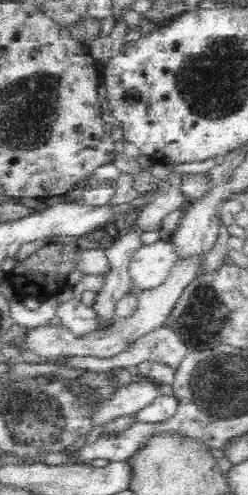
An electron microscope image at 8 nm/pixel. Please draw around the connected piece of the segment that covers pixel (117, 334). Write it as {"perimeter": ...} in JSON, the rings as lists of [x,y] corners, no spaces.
{"perimeter":[[[208,252],[192,254],[185,258],[182,258],[182,256],[178,257],[162,285],[152,290],[142,290],[137,293],[137,308],[134,313],[130,314],[130,317],[116,319],[113,324],[103,330],[96,329],[86,333],[86,335],[82,335],[82,337],[76,337],[65,327],[48,324],[46,326],[28,328],[25,334],[20,335],[18,341],[25,348],[28,347],[33,354],[45,358],[82,356],[107,359],[115,357],[117,354],[127,351],[140,337],[163,325],[165,319],[171,315],[171,309],[179,300],[186,286],[197,276],[204,259],[206,259],[206,255],[208,255]]]}

